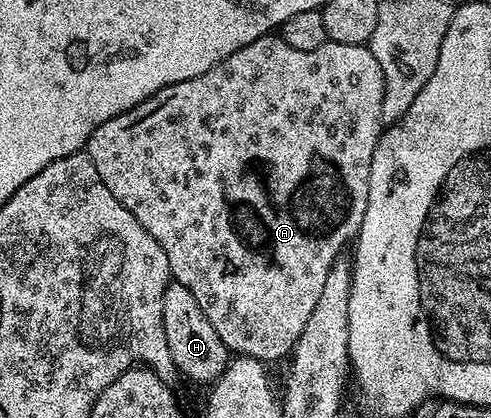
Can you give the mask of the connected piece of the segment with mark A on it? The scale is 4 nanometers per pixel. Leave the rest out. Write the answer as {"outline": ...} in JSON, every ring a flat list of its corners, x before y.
{"outline":[[268,34,241,46,229,58,217,62,213,70,205,70,192,80,177,82,157,90,145,102,109,118,87,139,86,153,97,166,101,182,109,186,113,198,125,206,157,238,157,246,165,250,169,258,169,270,173,280,185,286,196,298,197,306,209,318,213,330,225,342,228,353,235,356,248,356,254,360,272,362,290,357,297,338,305,330,313,310,317,307,325,278,328,277,334,260,344,255,345,247,350,245,361,230,365,218,365,206,369,206,369,170,373,162,373,150,377,150,379,136,385,127,381,102,385,102,385,78,377,58,373,58,367,44,336,44,328,42,317,46,317,50,293,50,282,35]]}

